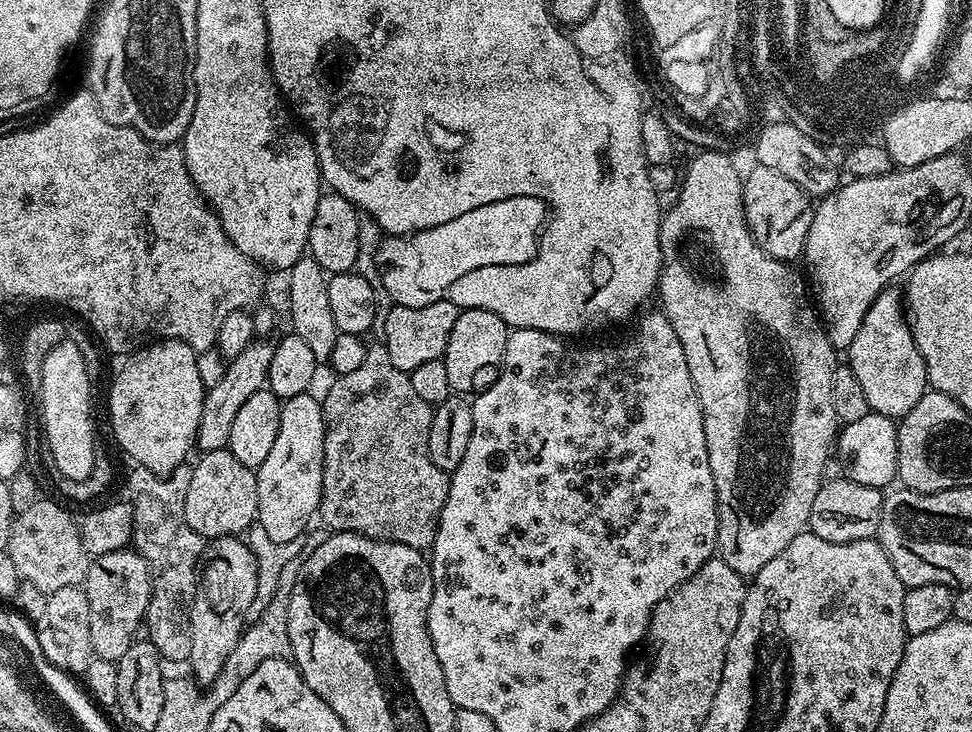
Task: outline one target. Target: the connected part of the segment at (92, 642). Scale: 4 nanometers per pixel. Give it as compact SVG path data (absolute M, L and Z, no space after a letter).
M123 548L95 557L88 565L82 585L88 599L88 644L102 660L117 661L130 650L148 614L148 596L152 593L152 573L135 550Z

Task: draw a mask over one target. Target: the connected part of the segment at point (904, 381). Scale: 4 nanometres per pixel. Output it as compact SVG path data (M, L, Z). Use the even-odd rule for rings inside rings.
M886 287L866 310L862 326L846 351L846 364L854 370L854 378L858 378L862 385L869 409L883 416L899 418L914 410L918 398L929 391L930 385L926 362L922 354L918 354L918 346L914 346L914 338L910 334L901 293L894 289Z

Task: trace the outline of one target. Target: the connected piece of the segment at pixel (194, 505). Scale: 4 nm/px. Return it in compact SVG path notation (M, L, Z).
M227 448L210 450L190 468L190 486L186 486L186 522L190 530L208 540L219 536L240 536L257 523L258 486L253 469L242 466Z

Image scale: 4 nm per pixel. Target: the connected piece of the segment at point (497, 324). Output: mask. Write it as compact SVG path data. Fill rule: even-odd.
M465 308L460 311L450 329L450 342L446 342L442 357L453 393L479 394L497 380L506 354L509 331L508 324L502 322L498 314L490 314L490 310Z

